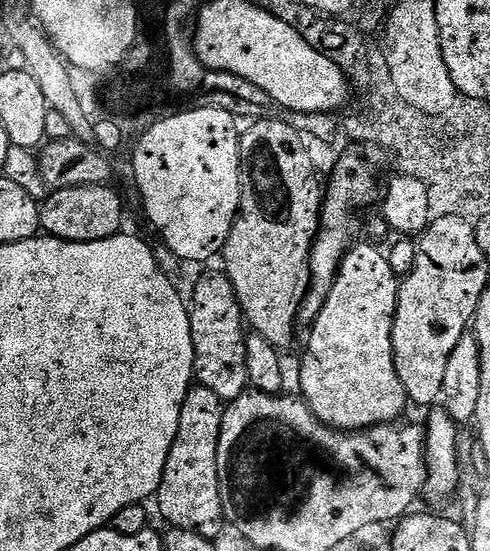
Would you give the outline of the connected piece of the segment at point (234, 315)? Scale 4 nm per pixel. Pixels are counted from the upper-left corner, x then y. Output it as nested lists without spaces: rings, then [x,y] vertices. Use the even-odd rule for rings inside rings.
[[[223,273],[204,276],[194,291],[194,304],[188,311],[196,357],[195,381],[210,388],[221,400],[231,400],[249,389],[246,372],[246,323],[240,313],[230,280]]]

